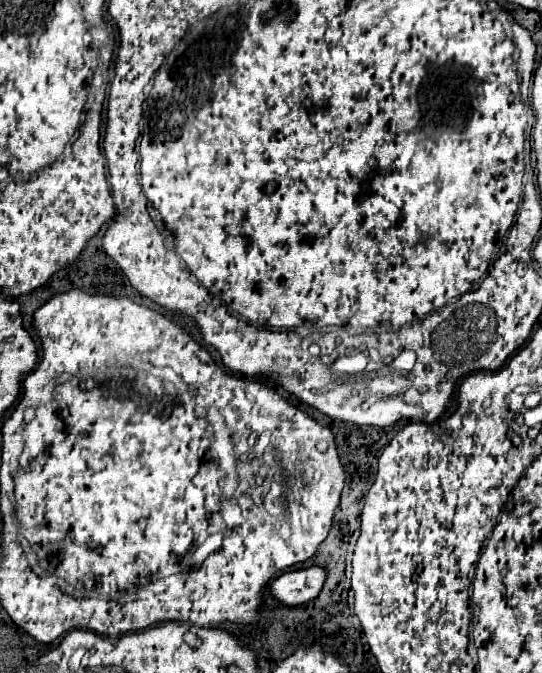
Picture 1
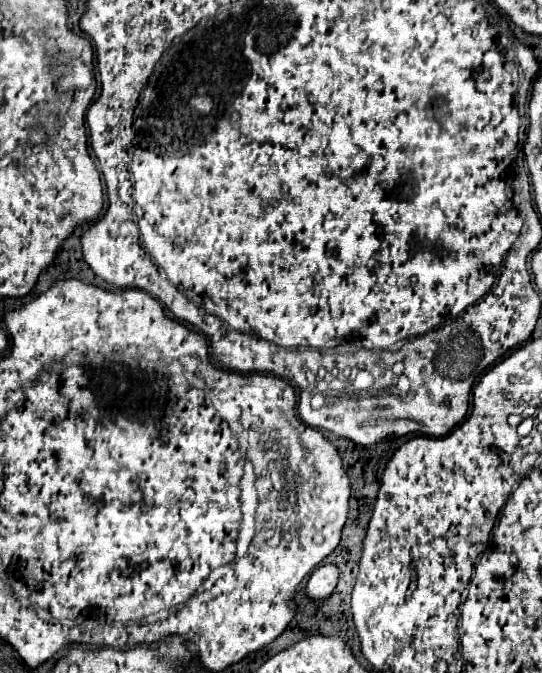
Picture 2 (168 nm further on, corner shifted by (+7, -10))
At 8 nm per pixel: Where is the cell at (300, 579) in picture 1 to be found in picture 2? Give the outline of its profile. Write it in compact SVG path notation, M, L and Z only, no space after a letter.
M324 564L314 570L314 574L308 580L306 592L310 598L328 598L340 578L340 570L336 564Z

